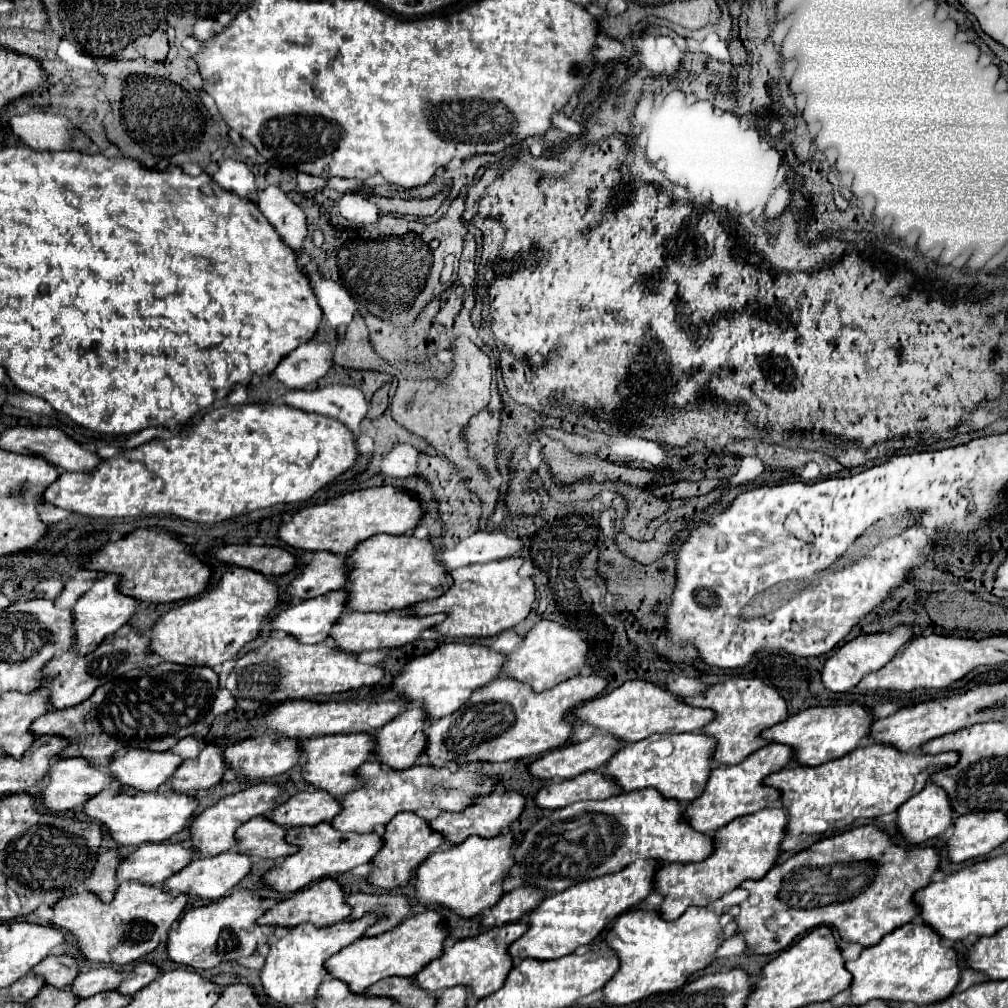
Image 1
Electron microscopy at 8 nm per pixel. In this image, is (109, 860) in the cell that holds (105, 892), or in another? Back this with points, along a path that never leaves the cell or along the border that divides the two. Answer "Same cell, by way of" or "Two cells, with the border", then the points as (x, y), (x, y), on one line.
Same cell, by way of (108, 876)

